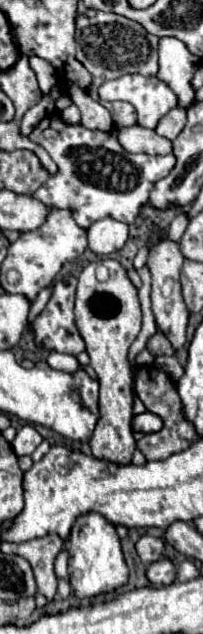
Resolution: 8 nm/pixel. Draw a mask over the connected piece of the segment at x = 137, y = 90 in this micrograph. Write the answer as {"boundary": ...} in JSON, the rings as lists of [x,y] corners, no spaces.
{"boundary":[[[123,75],[119,79],[107,81],[103,87],[99,87],[99,97],[107,101],[129,101],[139,115],[139,125],[149,129],[155,129],[161,117],[169,109],[177,107],[175,93],[165,83],[143,75]]]}

